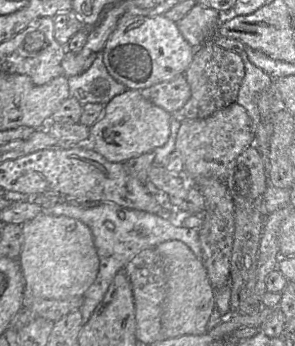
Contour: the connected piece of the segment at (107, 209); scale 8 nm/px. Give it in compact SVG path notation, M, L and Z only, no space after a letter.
M100 202L90 206L60 203L44 209L44 212L54 216L77 219L86 224L92 232L94 246L99 258L99 269L94 282L84 293L83 304L79 308L82 314L82 326L86 324L96 306L103 299L115 275L123 270L125 265L142 250L155 248L165 241L179 240L202 260L198 229L173 224L173 216L161 217L140 210L123 208L112 202Z

